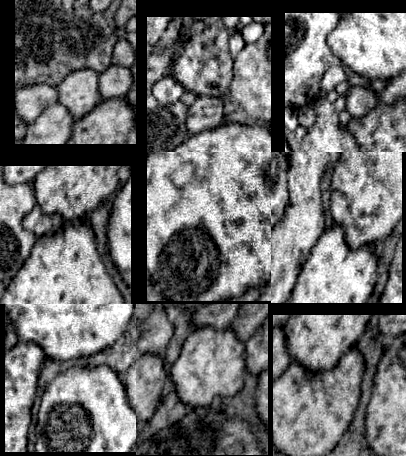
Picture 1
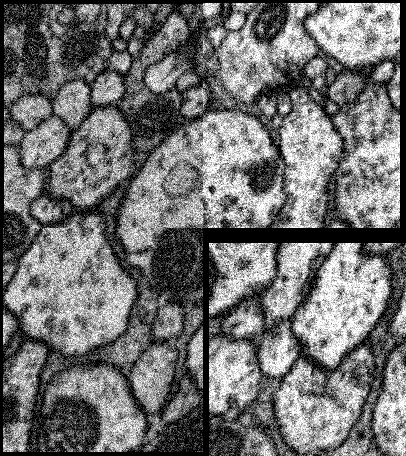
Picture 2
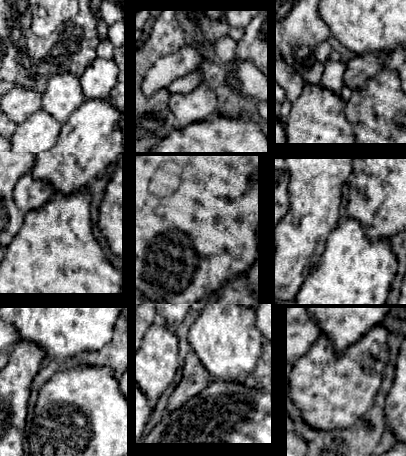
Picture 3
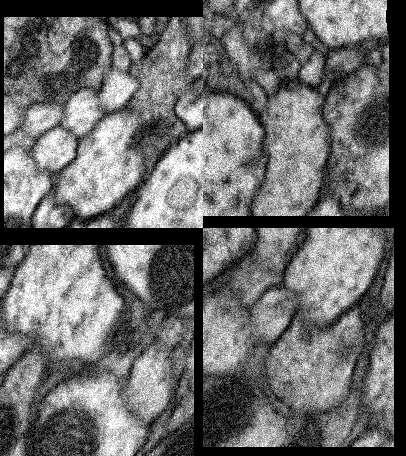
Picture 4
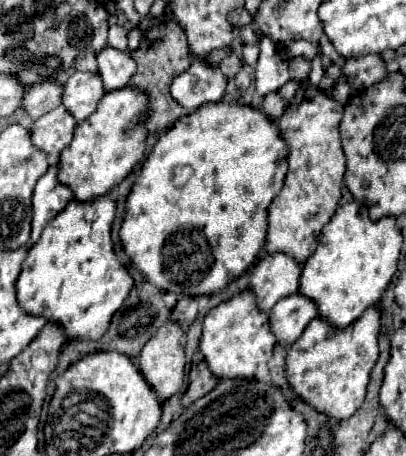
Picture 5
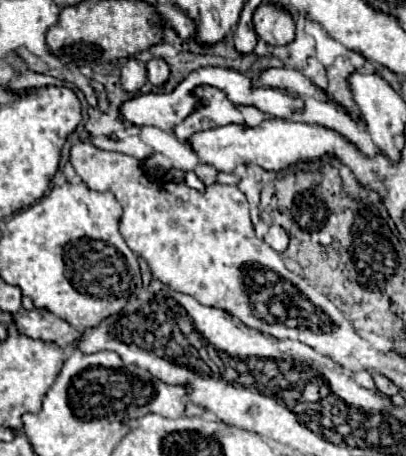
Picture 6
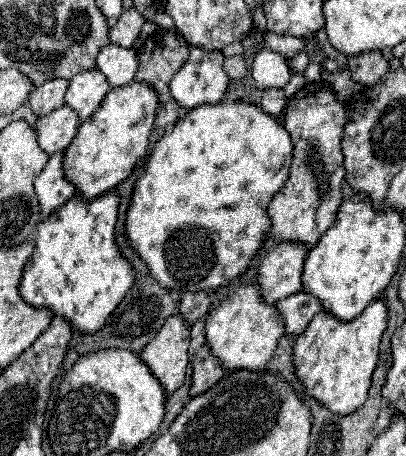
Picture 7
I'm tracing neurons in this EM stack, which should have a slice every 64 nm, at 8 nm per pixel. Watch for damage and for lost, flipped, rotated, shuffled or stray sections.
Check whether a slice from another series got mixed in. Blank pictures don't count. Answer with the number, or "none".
6

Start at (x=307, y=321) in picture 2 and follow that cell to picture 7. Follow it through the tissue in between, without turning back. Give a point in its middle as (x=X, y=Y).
(x=353, y=264)

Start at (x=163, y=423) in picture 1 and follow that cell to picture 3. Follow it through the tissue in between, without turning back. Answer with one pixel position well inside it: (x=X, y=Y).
(x=196, y=379)

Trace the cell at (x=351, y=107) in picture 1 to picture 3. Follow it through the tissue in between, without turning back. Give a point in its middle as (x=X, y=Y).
(x=362, y=68)

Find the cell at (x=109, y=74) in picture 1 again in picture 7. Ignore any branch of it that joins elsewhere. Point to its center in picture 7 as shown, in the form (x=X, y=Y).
(x=119, y=64)

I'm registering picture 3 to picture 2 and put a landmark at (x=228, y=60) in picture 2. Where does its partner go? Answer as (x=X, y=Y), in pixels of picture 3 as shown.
(x=230, y=68)

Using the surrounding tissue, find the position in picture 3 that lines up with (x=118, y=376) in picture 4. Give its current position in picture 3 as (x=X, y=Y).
(x=119, y=363)

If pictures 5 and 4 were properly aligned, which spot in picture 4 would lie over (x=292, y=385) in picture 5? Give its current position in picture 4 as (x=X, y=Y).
(x=279, y=376)

